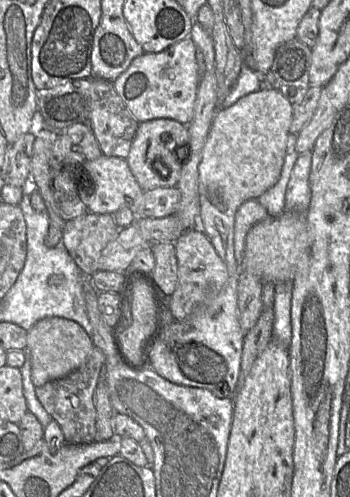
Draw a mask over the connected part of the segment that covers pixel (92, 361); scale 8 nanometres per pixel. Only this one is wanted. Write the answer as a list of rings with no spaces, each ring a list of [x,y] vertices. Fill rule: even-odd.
[[[94,346],[86,361],[78,369],[63,378],[35,387],[38,400],[52,419],[59,424],[66,443],[86,444],[95,441],[96,409],[94,393],[99,379],[104,374],[104,365],[105,355]]]

